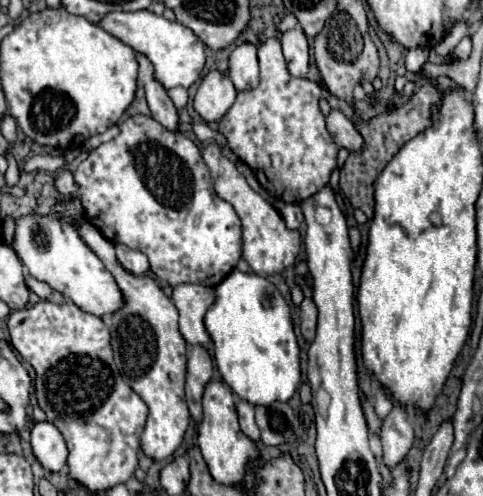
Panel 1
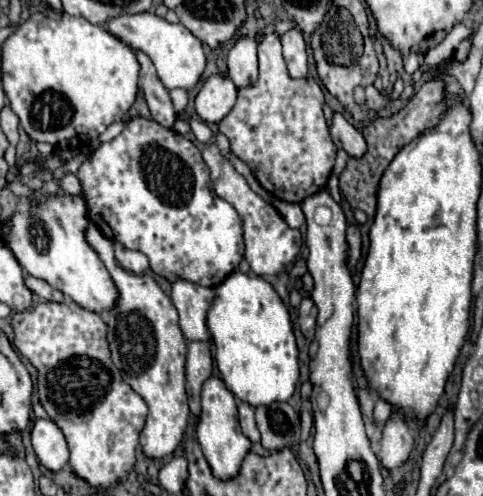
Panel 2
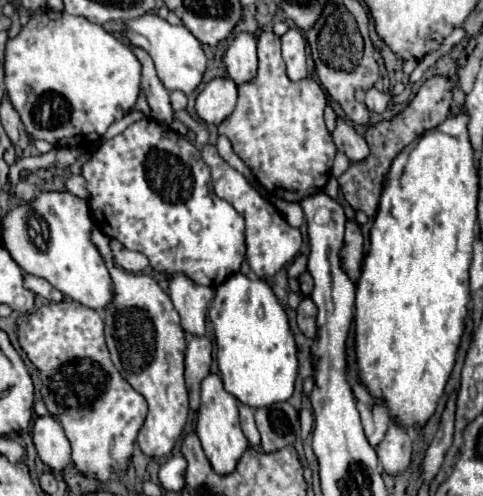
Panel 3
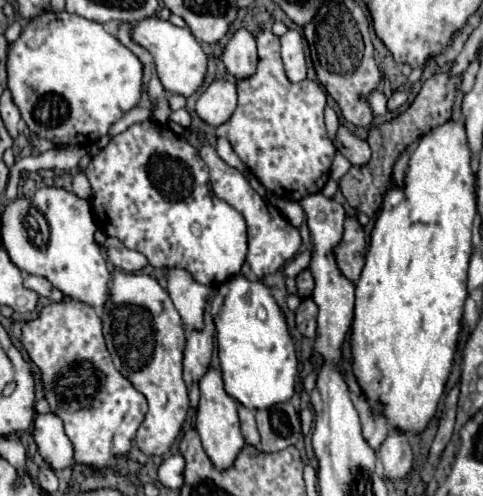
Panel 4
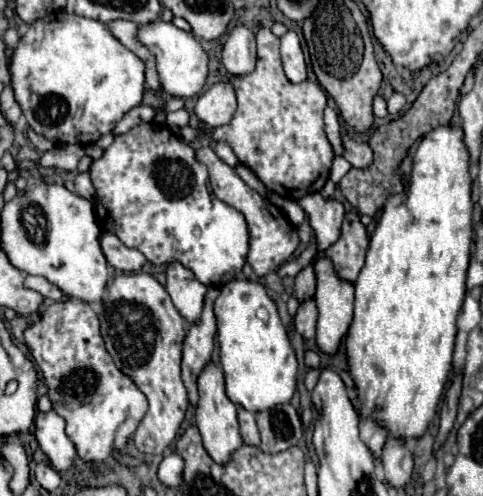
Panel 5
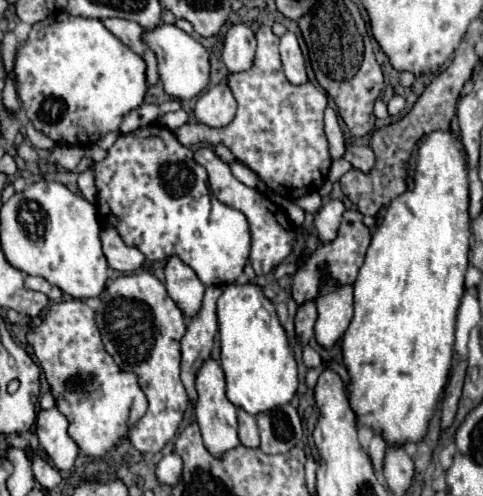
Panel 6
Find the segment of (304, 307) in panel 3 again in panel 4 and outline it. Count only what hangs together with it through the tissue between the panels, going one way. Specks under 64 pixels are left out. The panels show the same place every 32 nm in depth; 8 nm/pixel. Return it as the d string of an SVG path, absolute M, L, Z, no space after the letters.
M312 298L302 300L302 304L296 310L296 326L302 336L314 338L316 336L316 316L318 316L318 306L314 304Z

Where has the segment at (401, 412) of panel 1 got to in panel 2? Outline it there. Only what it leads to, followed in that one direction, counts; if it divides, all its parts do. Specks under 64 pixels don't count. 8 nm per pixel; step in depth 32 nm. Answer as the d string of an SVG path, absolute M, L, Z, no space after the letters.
M392 414L390 420L386 422L384 436L380 440L380 464L386 470L396 470L402 464L406 464L410 450L412 450L412 436L408 430L406 420L400 414Z

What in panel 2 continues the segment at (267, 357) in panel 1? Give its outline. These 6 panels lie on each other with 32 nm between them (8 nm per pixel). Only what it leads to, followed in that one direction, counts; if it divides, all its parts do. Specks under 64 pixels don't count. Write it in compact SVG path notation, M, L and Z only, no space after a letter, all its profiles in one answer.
M240 270L232 272L228 280L216 286L216 298L208 310L206 324L216 344L216 364L220 370L220 378L238 400L256 408L256 406L268 406L272 402L286 402L294 394L296 382L300 378L296 338L292 332L288 308L284 306L276 290L270 286L270 282L266 282L260 276L252 278L248 274L242 274Z

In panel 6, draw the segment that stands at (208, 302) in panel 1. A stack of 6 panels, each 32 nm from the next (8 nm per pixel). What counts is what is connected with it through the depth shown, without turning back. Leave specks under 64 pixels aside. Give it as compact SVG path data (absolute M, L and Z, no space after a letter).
M178 256L168 258L164 274L170 298L176 300L176 304L186 316L194 316L200 308L200 300L204 296L206 286L200 282L196 272L190 266L186 266Z

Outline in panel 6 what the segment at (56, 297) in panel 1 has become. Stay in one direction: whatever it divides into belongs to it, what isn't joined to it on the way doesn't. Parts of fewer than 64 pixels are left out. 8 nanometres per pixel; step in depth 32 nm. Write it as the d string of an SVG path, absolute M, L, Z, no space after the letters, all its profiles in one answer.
M26 276L26 288L42 292L42 294L50 294L50 290L52 290L52 286L48 284L48 280L44 280L40 276Z

